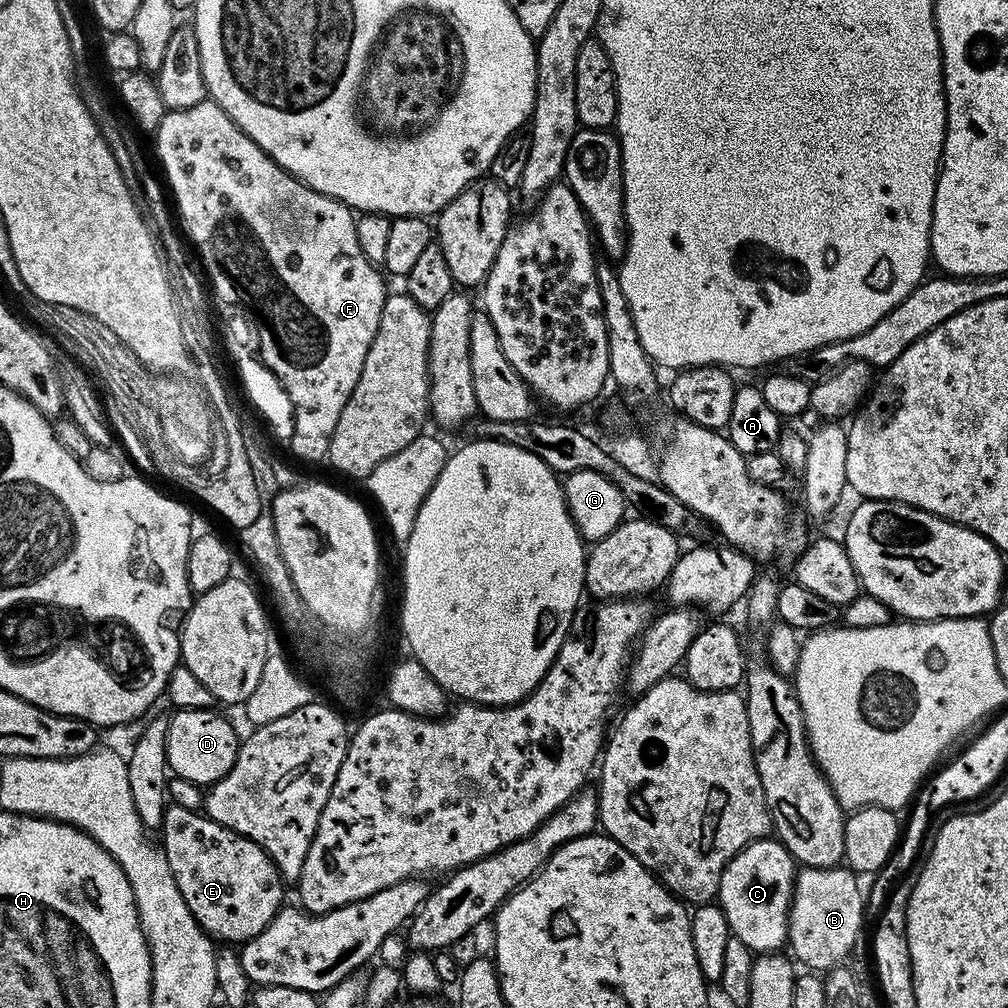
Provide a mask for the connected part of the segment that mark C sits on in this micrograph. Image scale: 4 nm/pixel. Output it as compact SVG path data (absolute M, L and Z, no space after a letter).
M776 838L755 840L726 866L720 879L718 903L726 914L731 935L746 942L753 953L772 954L785 947L797 873L796 861Z

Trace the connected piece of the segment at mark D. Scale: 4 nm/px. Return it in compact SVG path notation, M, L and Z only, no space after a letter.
M182 708L171 713L166 754L172 776L181 776L186 778L186 782L201 786L211 786L228 773L230 766L234 766L241 737L236 736L235 726L216 711L212 708Z

